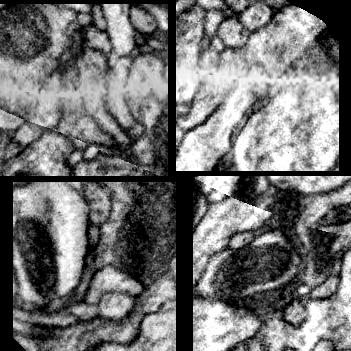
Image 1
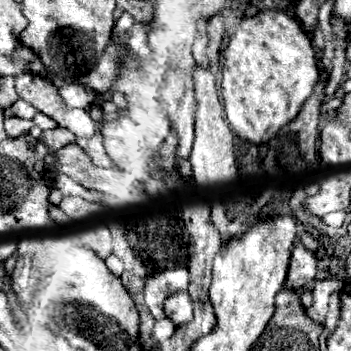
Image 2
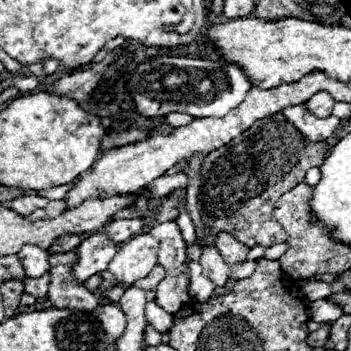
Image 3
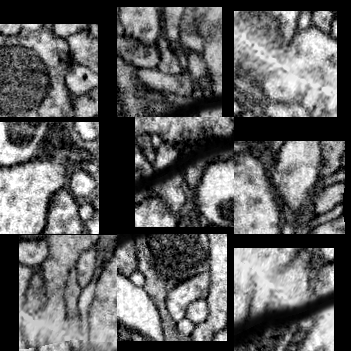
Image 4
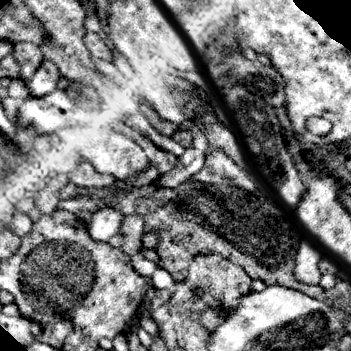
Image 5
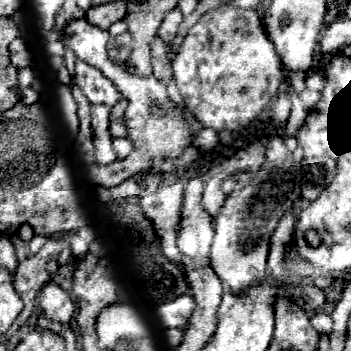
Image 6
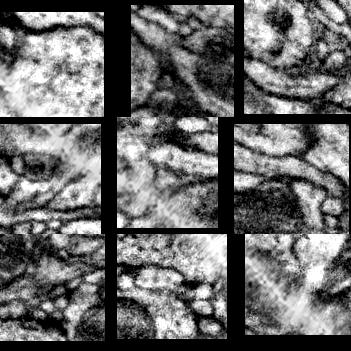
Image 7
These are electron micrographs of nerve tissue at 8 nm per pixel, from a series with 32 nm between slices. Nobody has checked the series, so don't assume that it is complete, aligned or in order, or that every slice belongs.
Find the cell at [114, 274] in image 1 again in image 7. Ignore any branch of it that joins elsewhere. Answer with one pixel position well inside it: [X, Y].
[309, 197]

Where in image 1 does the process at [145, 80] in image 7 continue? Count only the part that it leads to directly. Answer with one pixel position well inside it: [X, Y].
[292, 142]

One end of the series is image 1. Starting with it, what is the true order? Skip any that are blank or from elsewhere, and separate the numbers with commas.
1, 2, 3, 4, 5, 6, 7

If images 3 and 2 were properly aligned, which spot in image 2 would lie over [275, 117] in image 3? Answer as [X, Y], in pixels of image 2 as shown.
[185, 255]

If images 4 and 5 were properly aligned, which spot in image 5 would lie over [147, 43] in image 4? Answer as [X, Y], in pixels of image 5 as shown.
[142, 163]

